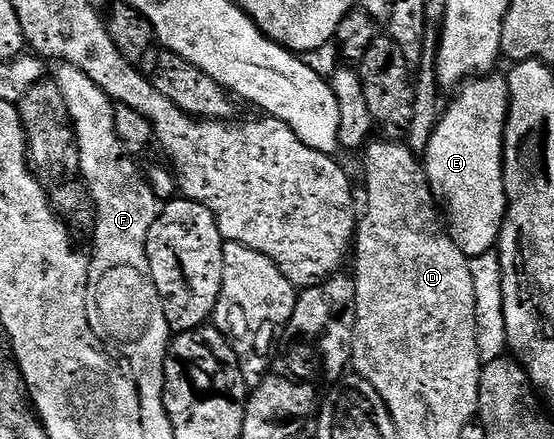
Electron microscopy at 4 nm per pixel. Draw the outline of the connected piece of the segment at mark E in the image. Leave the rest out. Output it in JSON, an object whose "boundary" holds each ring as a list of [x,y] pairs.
{"boundary":[[[489,74],[484,78],[474,78],[466,80],[460,85],[457,97],[448,104],[440,113],[437,124],[433,128],[431,134],[431,142],[427,146],[427,150],[423,153],[423,167],[425,176],[429,179],[429,188],[433,191],[433,196],[437,200],[438,205],[443,209],[443,220],[447,225],[449,236],[455,242],[455,246],[459,246],[459,250],[464,256],[476,257],[494,251],[500,238],[501,227],[505,218],[505,179],[503,178],[503,162],[505,161],[505,123],[507,122],[507,114],[509,113],[509,82],[504,75]]]}

